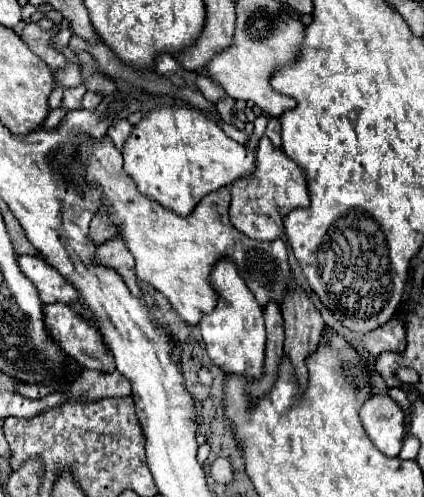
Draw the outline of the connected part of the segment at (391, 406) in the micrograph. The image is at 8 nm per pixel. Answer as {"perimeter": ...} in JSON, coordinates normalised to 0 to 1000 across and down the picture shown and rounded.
{"perimeter":[[[915,793],[873,797],[849,821],[849,845],[863,873],[896,909],[920,922],[939,918],[958,857],[943,817]]]}

